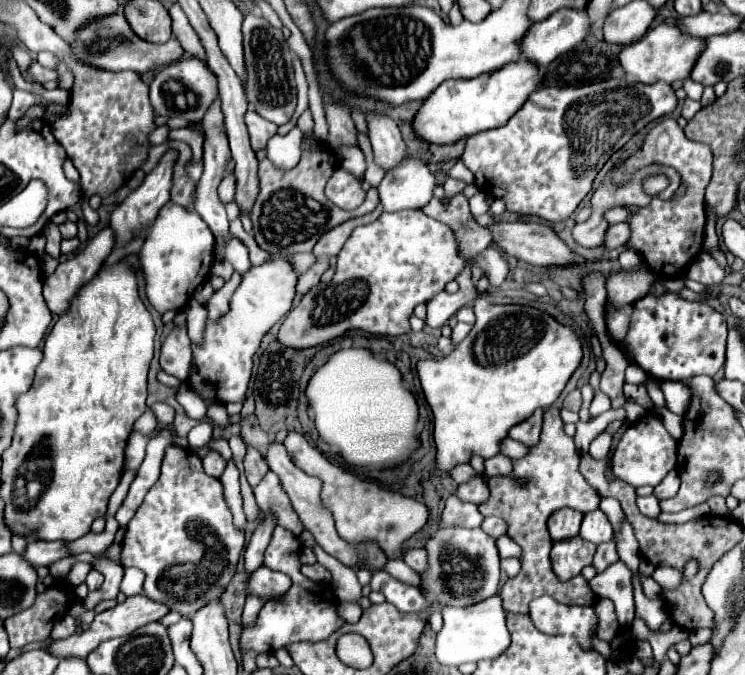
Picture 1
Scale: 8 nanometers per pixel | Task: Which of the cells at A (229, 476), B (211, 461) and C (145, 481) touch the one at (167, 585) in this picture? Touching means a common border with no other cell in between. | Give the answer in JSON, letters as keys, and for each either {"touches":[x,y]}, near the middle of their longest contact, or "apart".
{"A":{"touches":[228,505]},"B":{"touches":[206,472]},"C":{"touches":[151,486]}}

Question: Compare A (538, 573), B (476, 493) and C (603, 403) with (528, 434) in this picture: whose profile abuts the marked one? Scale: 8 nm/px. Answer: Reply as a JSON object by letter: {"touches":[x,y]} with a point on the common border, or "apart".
{"A":{"touches":[540,430]},"B":"apart","C":"apart"}

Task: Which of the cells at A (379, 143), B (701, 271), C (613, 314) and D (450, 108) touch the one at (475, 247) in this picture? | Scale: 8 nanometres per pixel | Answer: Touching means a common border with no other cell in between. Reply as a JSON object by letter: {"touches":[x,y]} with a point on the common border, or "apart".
{"A":"apart","B":"apart","C":"apart","D":"apart"}

